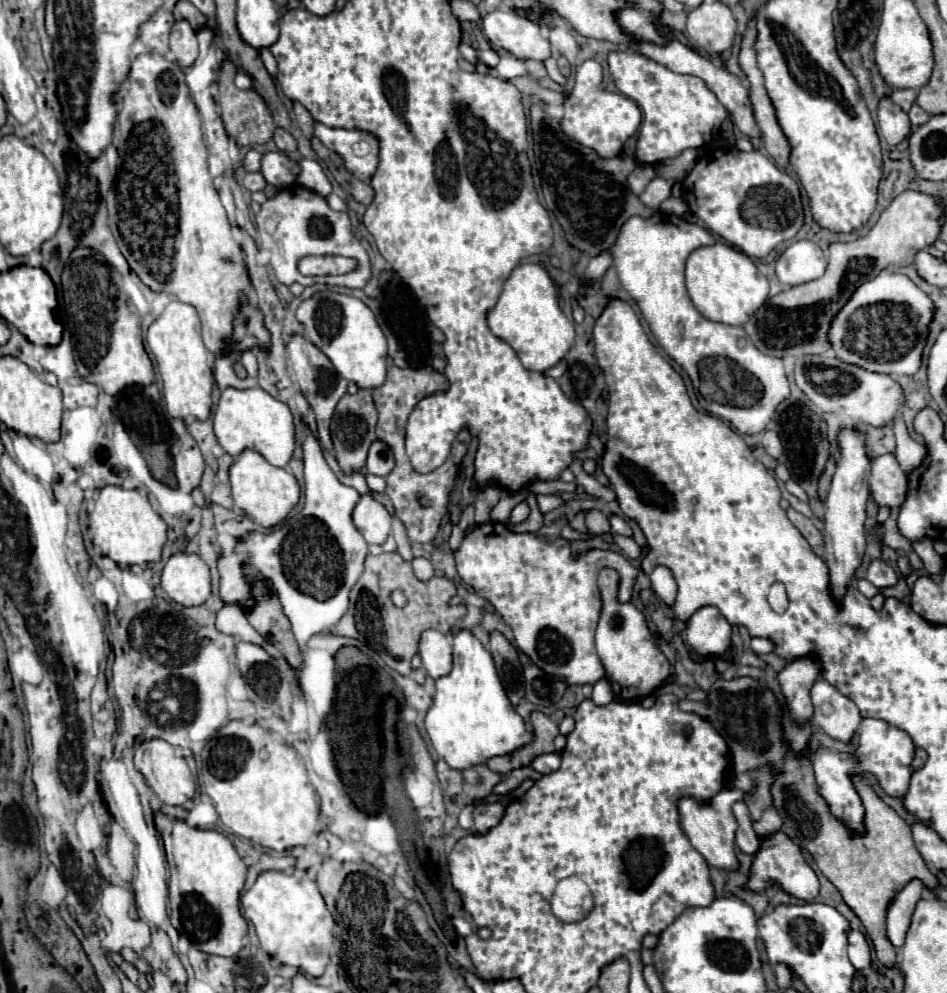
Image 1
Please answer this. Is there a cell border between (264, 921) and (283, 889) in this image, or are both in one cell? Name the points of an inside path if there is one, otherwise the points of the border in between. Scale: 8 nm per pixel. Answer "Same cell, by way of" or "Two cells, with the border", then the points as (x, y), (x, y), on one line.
Same cell, by way of (268, 903)

